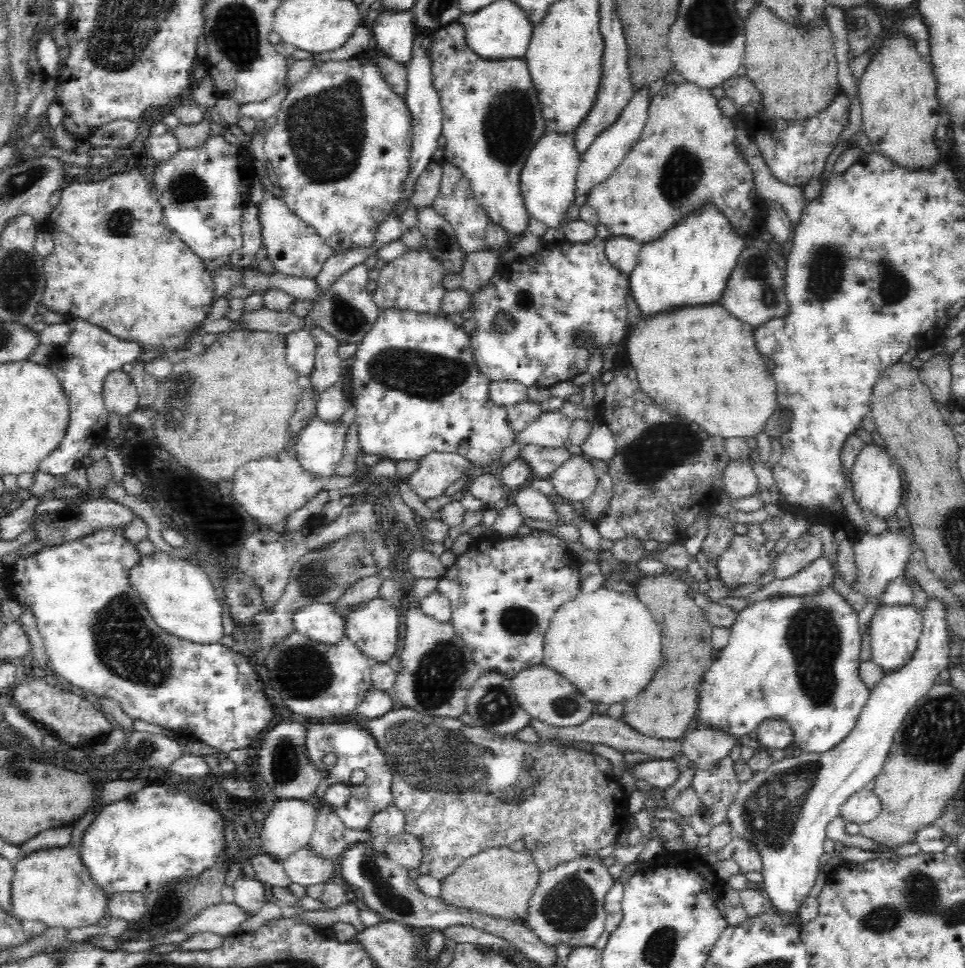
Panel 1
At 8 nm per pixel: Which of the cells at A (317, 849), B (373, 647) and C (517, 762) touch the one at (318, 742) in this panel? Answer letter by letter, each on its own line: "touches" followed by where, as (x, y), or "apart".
A: touches (344, 824)
B: apart
C: touches (377, 747)

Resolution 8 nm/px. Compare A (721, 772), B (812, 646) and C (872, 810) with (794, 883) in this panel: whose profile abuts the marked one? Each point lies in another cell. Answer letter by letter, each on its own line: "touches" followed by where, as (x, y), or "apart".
A: touches (732, 801)
B: touches (847, 734)
C: touches (846, 798)

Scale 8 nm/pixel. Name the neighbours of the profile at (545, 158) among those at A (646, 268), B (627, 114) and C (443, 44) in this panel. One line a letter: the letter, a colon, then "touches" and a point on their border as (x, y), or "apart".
A: apart
B: touches (575, 176)
C: touches (520, 173)

